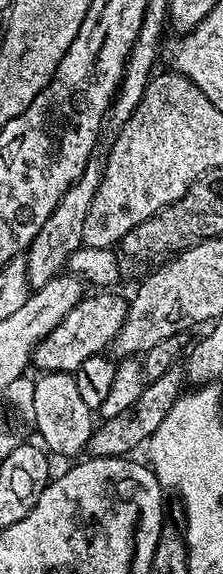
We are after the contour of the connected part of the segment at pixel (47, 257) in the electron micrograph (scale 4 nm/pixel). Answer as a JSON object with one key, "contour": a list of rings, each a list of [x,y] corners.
{"contour":[[[101,153],[91,154],[84,172],[64,192],[58,207],[44,220],[44,228],[36,232],[29,250],[25,251],[26,259],[26,279],[31,291],[44,288],[48,280],[58,277],[67,269],[72,252],[76,252],[82,247],[82,237],[84,236],[84,220],[88,220],[88,208],[92,208],[92,200],[96,196],[96,188],[100,186],[102,172],[104,169],[104,158]]]}

